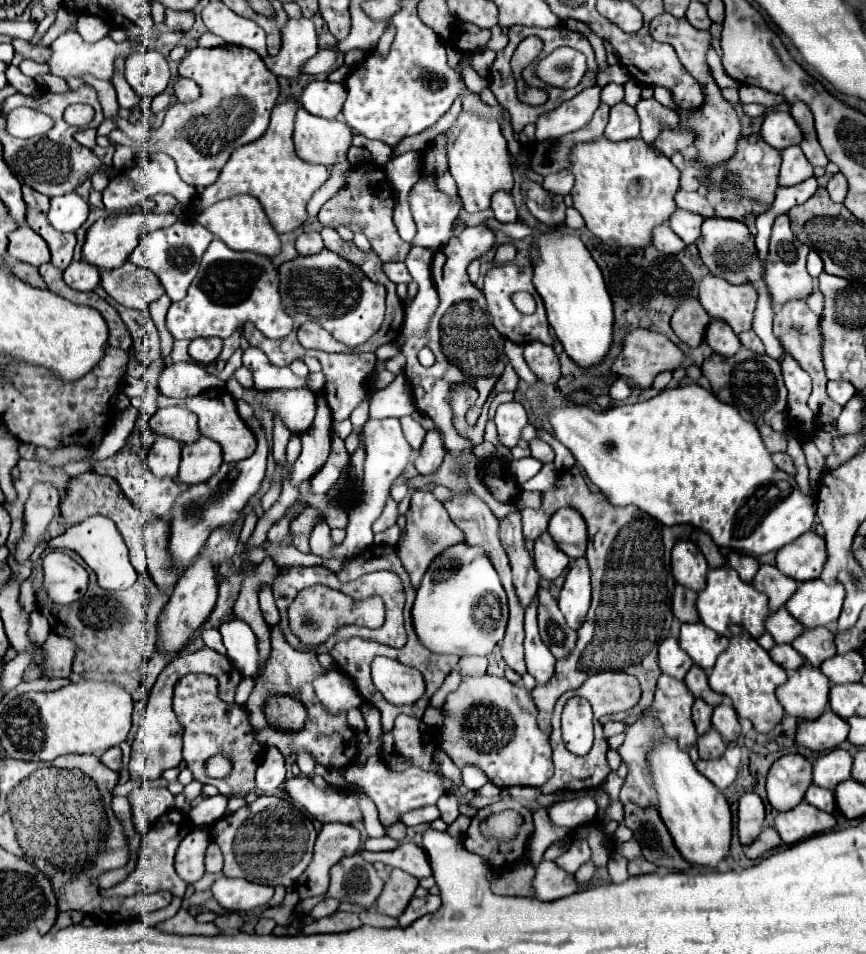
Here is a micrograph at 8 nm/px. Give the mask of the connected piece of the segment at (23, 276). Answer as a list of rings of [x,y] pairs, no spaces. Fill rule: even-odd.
[[[15,262],[15,264],[13,264],[13,274],[15,274],[19,280],[23,280],[25,284],[33,286],[33,288],[45,288],[43,278],[39,276],[37,268],[35,268],[35,266],[31,266],[31,264],[25,264],[25,262]]]

